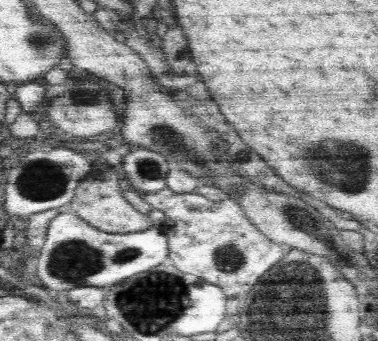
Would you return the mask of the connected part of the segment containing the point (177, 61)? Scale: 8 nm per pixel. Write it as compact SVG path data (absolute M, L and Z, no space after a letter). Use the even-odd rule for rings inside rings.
M171 27L162 37L162 50L172 70L172 74L198 77L197 70L193 70L193 59L189 56L189 46L183 28Z

